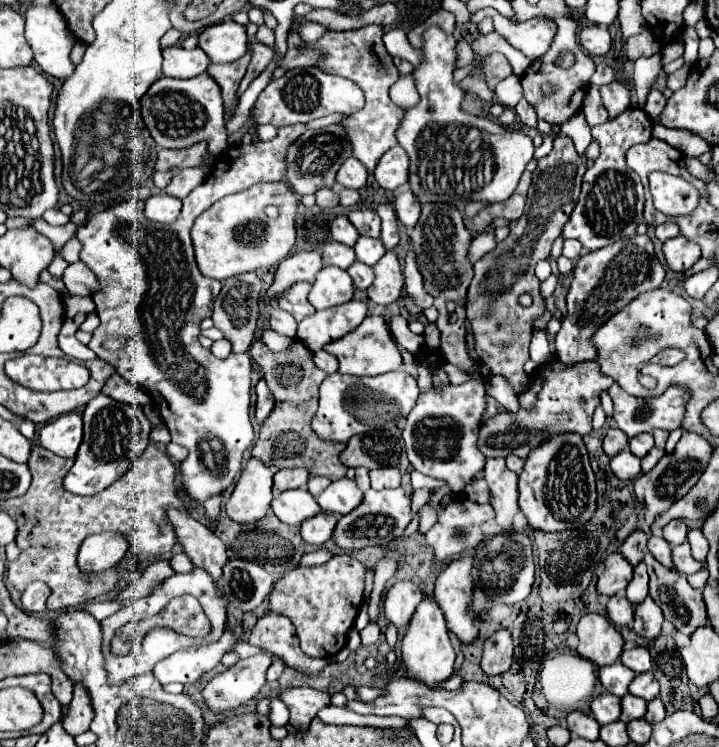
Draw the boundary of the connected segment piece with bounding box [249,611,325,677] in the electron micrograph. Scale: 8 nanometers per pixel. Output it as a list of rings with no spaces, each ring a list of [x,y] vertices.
[[[273,611],[257,621],[249,643],[281,657],[291,669],[309,677],[317,677],[321,673],[321,667],[325,667],[323,659],[313,659],[301,651],[297,635],[293,631],[293,623],[289,623],[287,617]]]

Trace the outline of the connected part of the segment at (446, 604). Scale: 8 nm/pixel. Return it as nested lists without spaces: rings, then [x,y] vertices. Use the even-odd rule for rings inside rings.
[[[471,555],[451,561],[437,577],[433,589],[433,599],[439,603],[449,631],[453,631],[461,643],[471,643],[479,633],[479,619],[467,615],[473,593],[471,561]]]

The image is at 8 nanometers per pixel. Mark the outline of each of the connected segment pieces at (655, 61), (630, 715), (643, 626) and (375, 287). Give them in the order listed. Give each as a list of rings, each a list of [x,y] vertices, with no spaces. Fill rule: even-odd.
[[[655,53],[653,57],[641,57],[635,61],[635,91],[639,95],[639,107],[643,107],[647,93],[651,91],[651,83],[655,81],[659,71],[661,71],[659,53]]]
[[[627,693],[625,697],[621,697],[621,721],[629,723],[633,719],[641,719],[645,717],[647,711],[647,701],[643,701],[641,697],[635,697],[631,693]]]
[[[647,597],[639,605],[635,605],[633,631],[637,635],[647,637],[647,639],[655,639],[661,633],[661,623],[663,623],[663,613],[651,597]]]
[[[387,251],[381,257],[381,263],[377,263],[373,269],[375,269],[375,283],[367,289],[369,299],[377,305],[389,305],[401,299],[405,277],[397,261],[397,255],[393,251]]]

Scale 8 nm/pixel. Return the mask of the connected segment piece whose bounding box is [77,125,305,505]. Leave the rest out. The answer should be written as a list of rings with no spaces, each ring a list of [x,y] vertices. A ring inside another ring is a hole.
[[[305,125],[281,127],[273,141],[253,139],[251,145],[229,147],[213,165],[209,179],[183,199],[181,215],[171,225],[149,221],[143,215],[143,201],[127,199],[95,213],[77,229],[83,243],[81,261],[89,265],[101,283],[93,295],[101,323],[87,347],[113,365],[131,385],[145,389],[157,405],[173,443],[189,449],[187,459],[179,463],[179,473],[183,491],[195,505],[203,505],[233,485],[243,453],[253,441],[253,427],[249,419],[249,355],[231,353],[227,359],[217,359],[197,341],[199,325],[205,317],[211,317],[221,283],[197,269],[189,231],[193,221],[225,195],[261,181],[283,179],[285,151],[303,131]],[[111,335],[129,337],[129,347],[105,351],[101,343]]]

